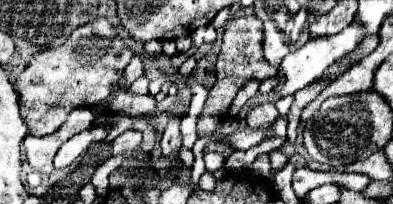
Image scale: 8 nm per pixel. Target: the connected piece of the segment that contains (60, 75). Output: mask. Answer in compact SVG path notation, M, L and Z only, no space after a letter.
M94 17L90 23L74 29L60 47L34 55L16 81L22 117L30 135L44 137L54 133L72 109L98 105L110 95L110 87L122 77L124 67L134 57L134 51L116 33L116 27L106 17Z

